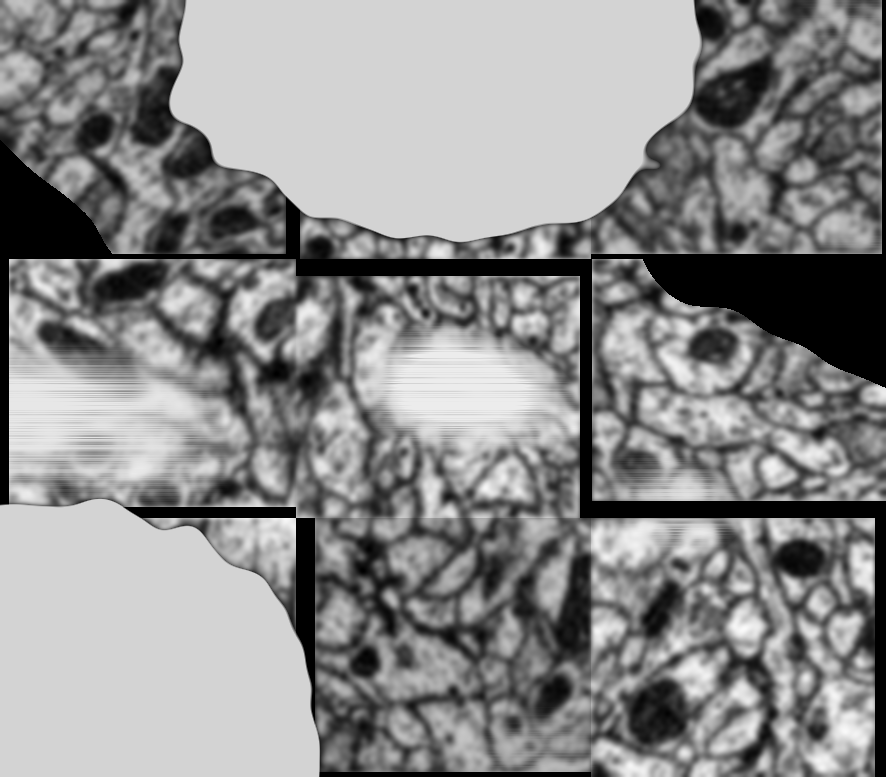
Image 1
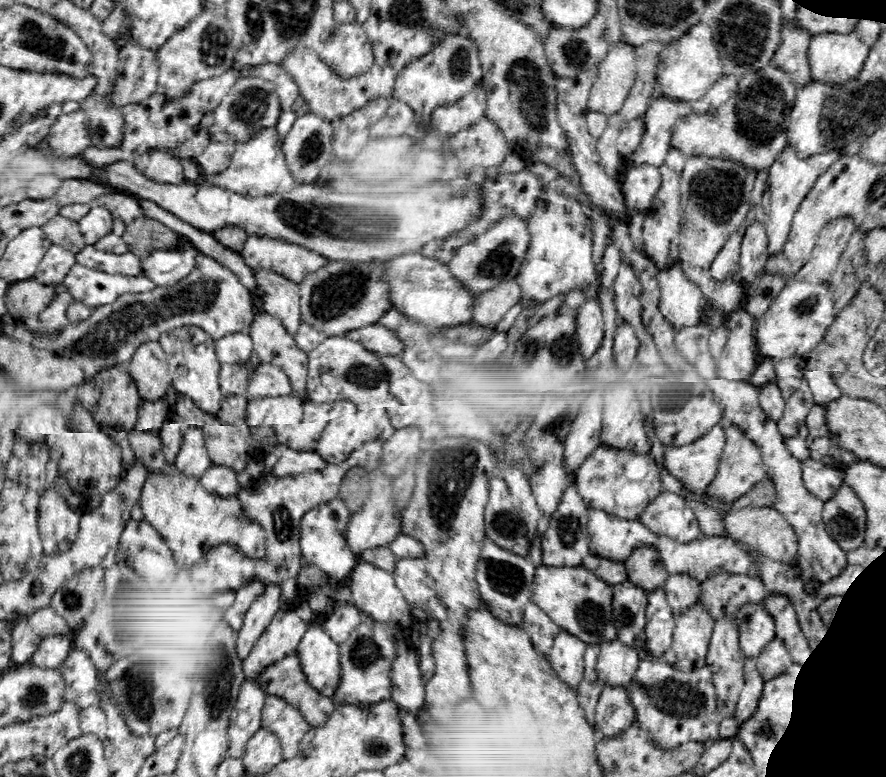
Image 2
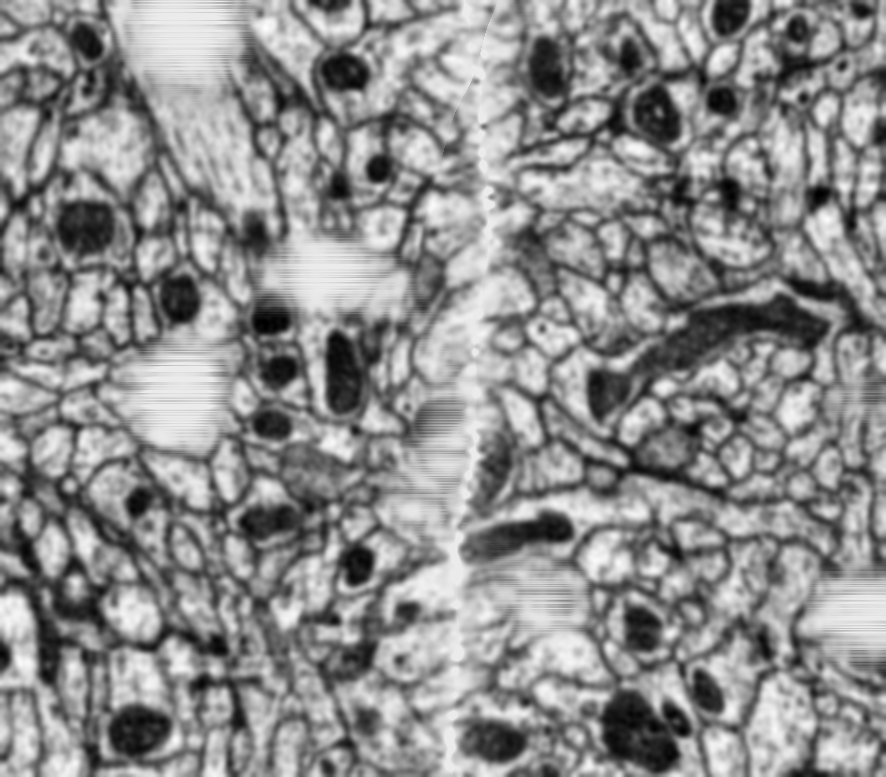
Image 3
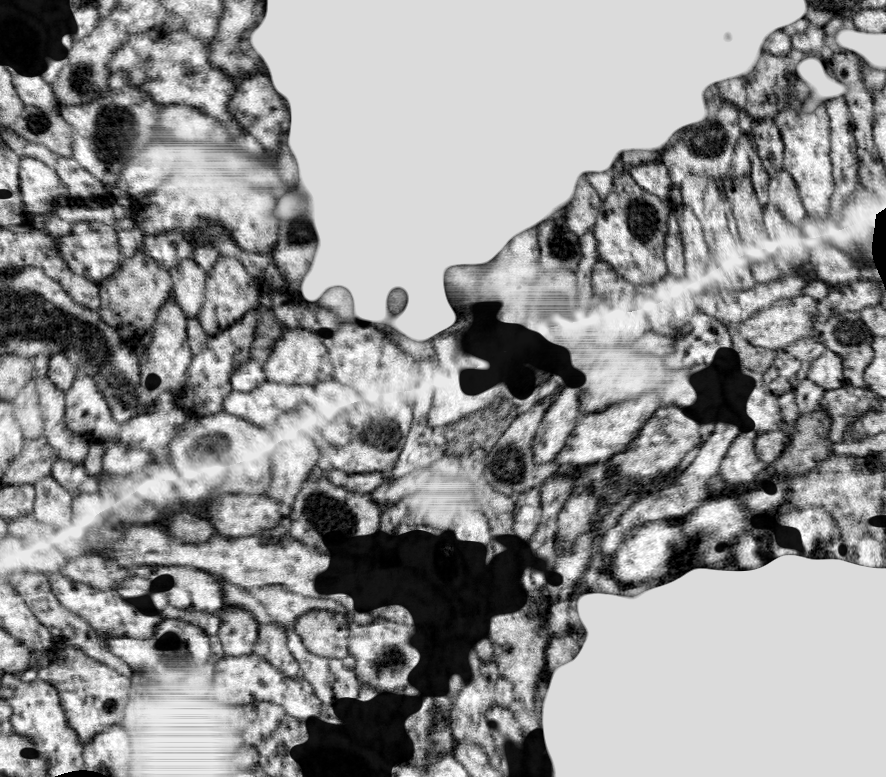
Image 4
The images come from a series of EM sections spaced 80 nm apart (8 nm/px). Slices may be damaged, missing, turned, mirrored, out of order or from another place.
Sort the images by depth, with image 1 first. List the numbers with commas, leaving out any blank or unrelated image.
1, 2, 3, 4

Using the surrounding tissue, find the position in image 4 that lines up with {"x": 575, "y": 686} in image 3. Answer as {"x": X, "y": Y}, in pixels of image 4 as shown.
{"x": 240, "y": 707}

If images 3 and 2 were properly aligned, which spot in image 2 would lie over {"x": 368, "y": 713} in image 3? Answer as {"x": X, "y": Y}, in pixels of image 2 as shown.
{"x": 522, "y": 95}

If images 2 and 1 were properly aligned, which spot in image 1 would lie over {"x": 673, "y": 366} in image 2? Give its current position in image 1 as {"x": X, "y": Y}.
{"x": 766, "y": 571}

